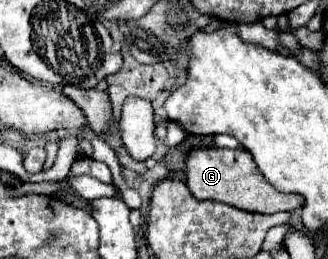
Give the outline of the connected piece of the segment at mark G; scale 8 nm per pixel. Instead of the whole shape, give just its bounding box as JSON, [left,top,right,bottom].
[186,147,302,213]

